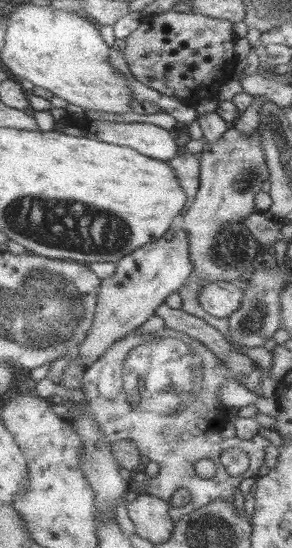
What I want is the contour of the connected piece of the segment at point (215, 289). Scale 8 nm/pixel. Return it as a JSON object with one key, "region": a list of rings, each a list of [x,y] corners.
{"region":[[[222,280],[206,283],[198,293],[202,309],[220,318],[232,315],[241,306],[243,297],[243,290],[240,287]]]}

